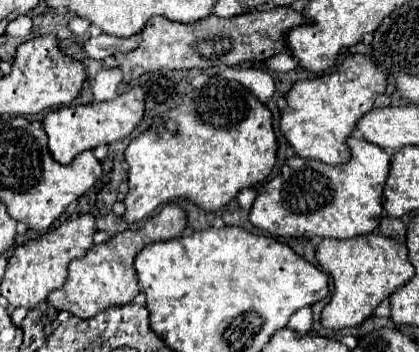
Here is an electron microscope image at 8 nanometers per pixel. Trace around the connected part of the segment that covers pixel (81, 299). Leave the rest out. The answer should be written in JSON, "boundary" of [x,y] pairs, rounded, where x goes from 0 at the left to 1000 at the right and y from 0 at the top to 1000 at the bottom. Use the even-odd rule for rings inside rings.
{"boundary":[[[396,580],[339,648],[301,653],[291,665],[277,665],[258,688],[229,693],[224,705],[215,705],[215,716],[200,733],[167,744],[162,795],[143,824],[129,824],[115,841],[119,864],[138,881],[162,881],[167,892],[200,909],[200,903],[234,892],[243,875],[253,875],[253,864],[305,864],[305,858],[315,858],[315,847],[334,830],[325,767],[320,767],[325,722],[363,688],[406,682],[406,676],[430,670],[444,642],[449,642],[444,602],[425,580]]]}

